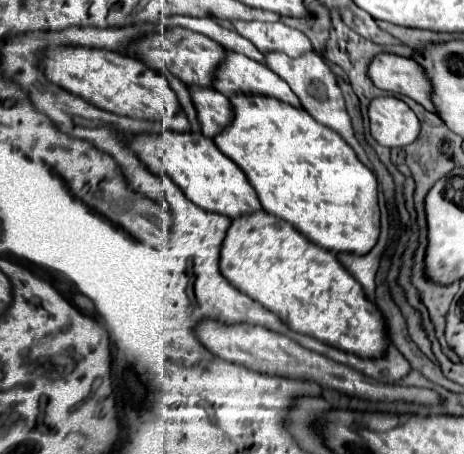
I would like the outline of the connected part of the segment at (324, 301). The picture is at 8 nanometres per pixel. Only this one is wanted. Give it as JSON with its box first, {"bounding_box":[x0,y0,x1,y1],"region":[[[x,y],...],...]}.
{"bounding_box":[221,210,387,356],"region":[[[265,210],[243,214],[231,220],[221,248],[221,272],[235,288],[261,302],[267,310],[275,312],[285,324],[289,324],[289,328],[295,328],[295,332],[309,334],[325,344],[353,352],[357,356],[381,356],[387,348],[387,328],[383,314],[373,302],[367,300],[361,284],[339,264],[335,252],[319,248],[291,224],[271,216]]]}

